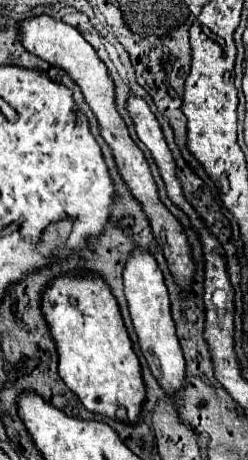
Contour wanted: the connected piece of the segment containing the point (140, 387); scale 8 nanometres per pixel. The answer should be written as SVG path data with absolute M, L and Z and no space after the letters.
M99 276L57 278L43 292L41 308L59 350L59 376L71 392L89 412L117 418L117 410L123 408L129 424L135 424L139 420L147 388L139 358L109 286Z

